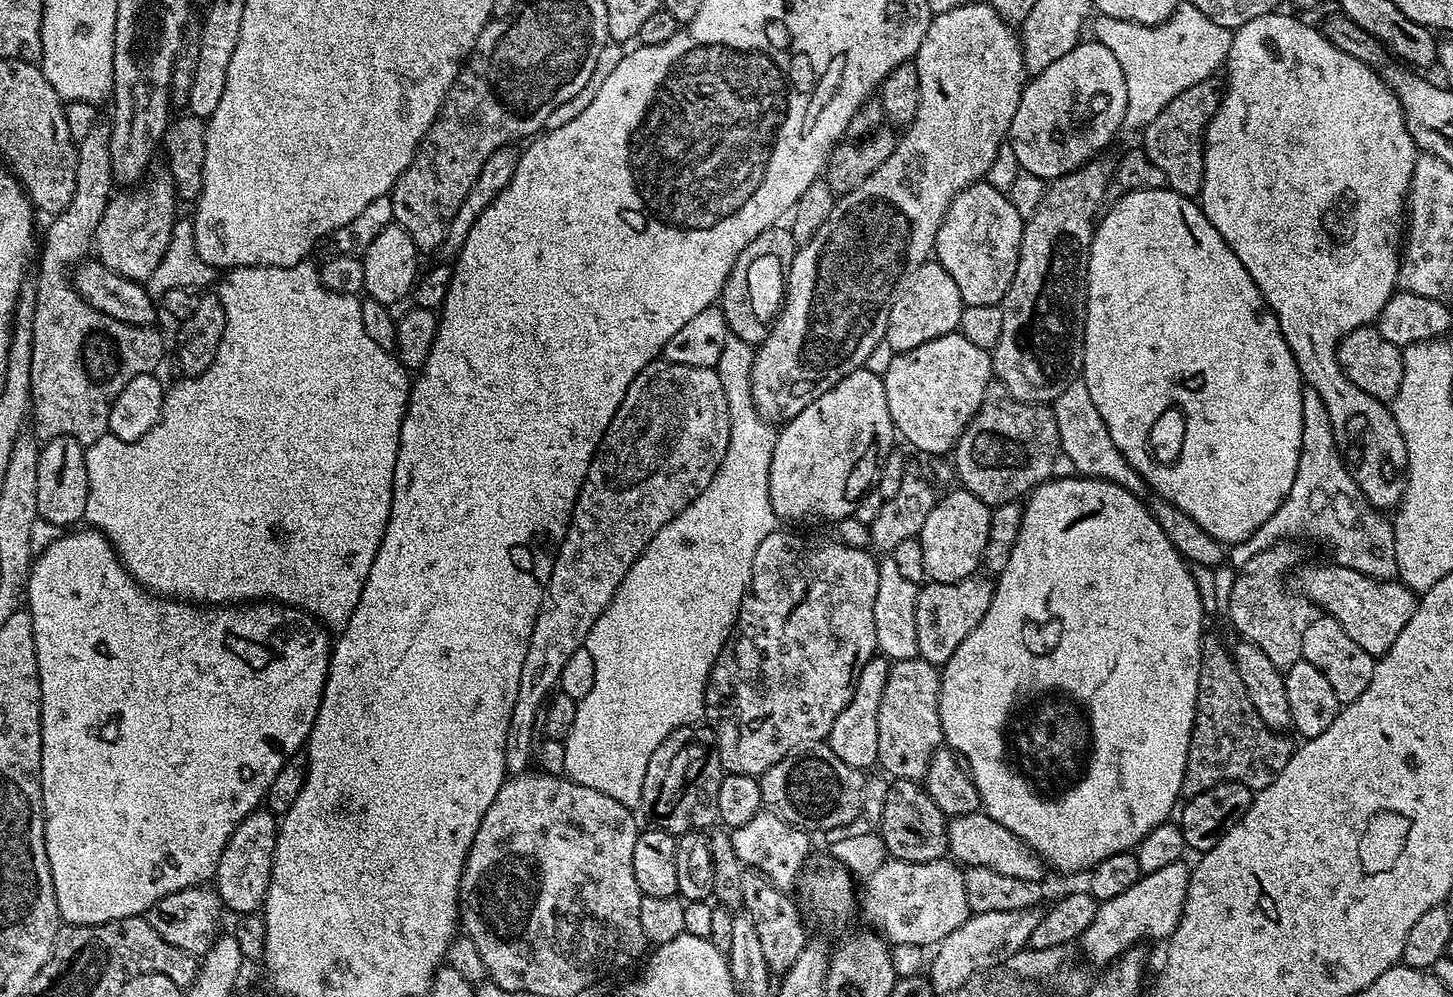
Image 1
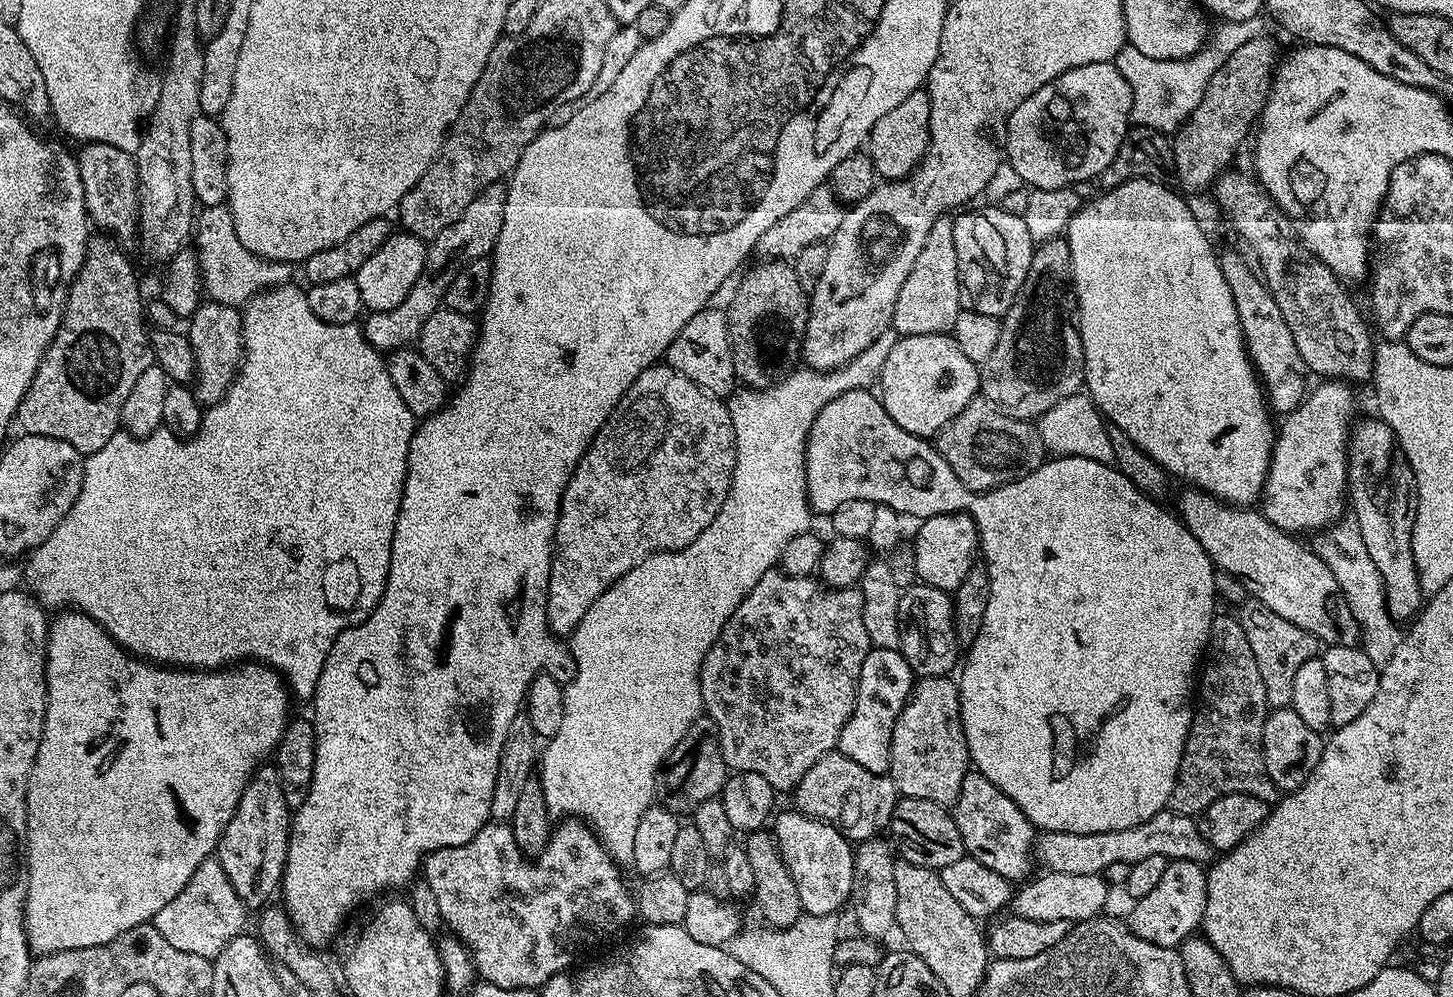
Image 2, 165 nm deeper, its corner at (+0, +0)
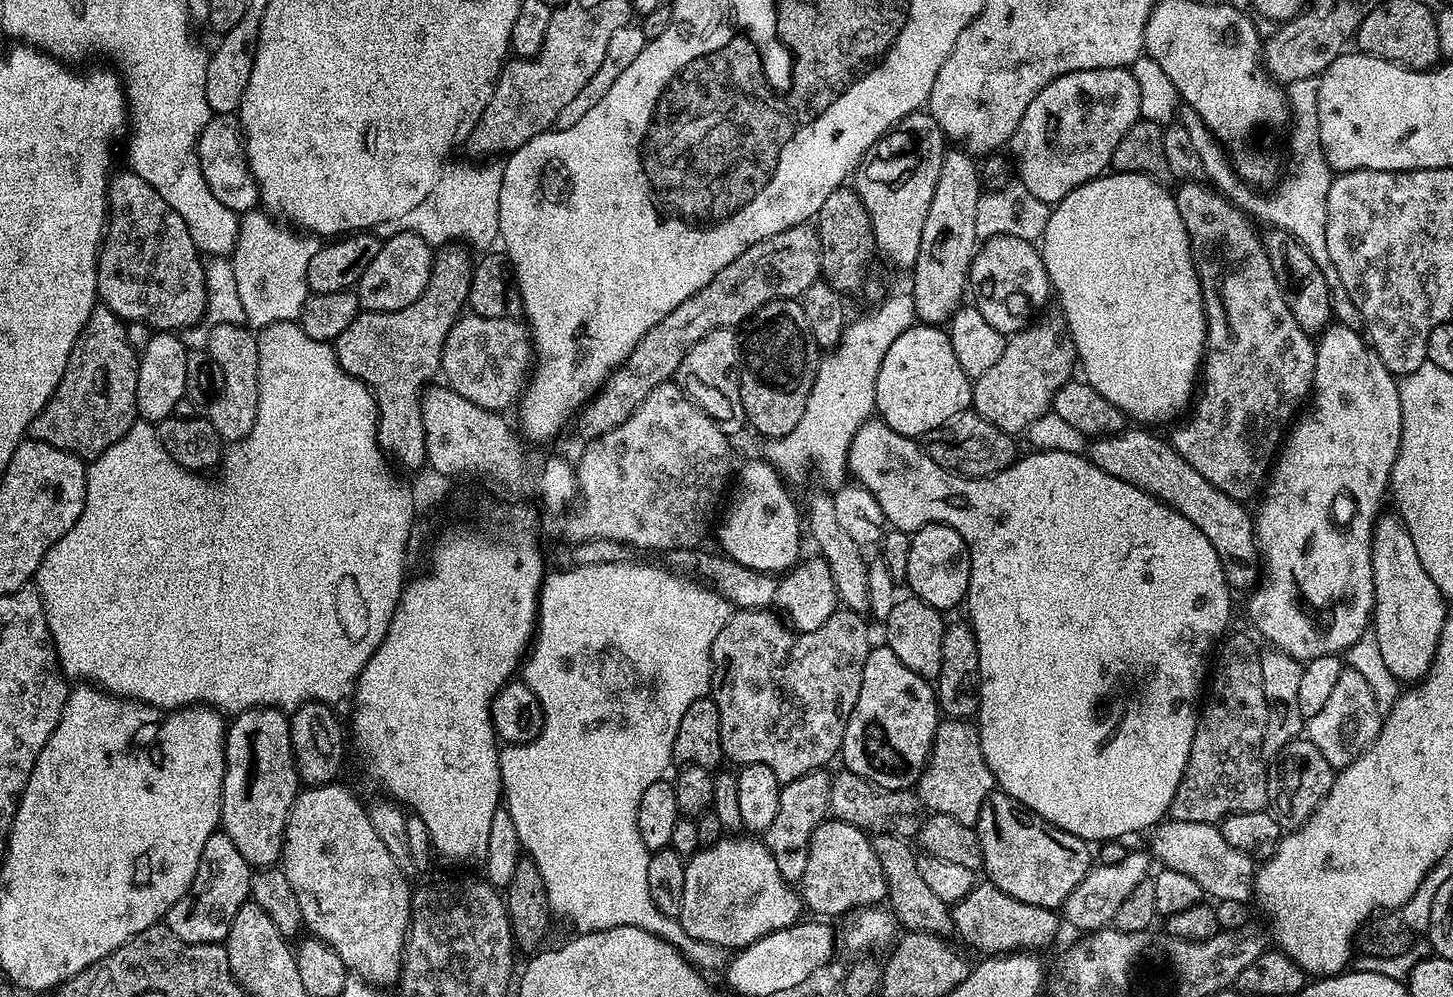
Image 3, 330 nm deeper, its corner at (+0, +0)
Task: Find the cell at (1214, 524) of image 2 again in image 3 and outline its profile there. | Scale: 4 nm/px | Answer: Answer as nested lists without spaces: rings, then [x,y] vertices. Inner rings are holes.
[[[1132,427],[1117,432],[1115,436],[1093,439],[1086,448],[1088,459],[1094,466],[1106,470],[1106,474],[1114,474],[1114,478],[1122,478],[1122,482],[1138,486],[1138,490],[1149,492],[1157,500],[1194,522],[1194,526],[1198,526],[1198,530],[1202,530],[1202,534],[1210,538],[1210,546],[1214,546],[1218,554],[1229,585],[1236,590],[1251,589],[1261,575],[1262,561],[1256,546],[1253,517],[1244,509],[1247,507],[1206,482],[1206,478],[1202,478],[1202,474],[1198,474],[1198,470],[1194,470],[1194,466],[1190,466],[1190,462],[1186,462],[1182,454],[1173,450],[1167,439],[1159,440],[1143,427]]]

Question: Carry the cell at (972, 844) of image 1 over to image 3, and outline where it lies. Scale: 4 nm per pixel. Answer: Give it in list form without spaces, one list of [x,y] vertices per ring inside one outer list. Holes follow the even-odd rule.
[[[1165,819],[1151,829],[1152,848],[1150,852],[1161,861],[1163,867],[1178,870],[1180,874],[1190,874],[1198,882],[1201,893],[1213,896],[1216,902],[1244,902],[1254,892],[1254,861],[1251,856],[1234,850],[1226,838],[1222,838],[1219,827],[1202,822],[1182,822]]]

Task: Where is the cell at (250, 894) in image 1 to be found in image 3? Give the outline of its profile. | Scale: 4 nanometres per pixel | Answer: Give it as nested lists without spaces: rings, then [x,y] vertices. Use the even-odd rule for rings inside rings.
[[[261,706],[258,708],[248,708],[245,712],[239,713],[233,720],[236,721],[233,724],[231,721],[227,725],[224,738],[224,789],[220,795],[220,824],[222,825],[222,831],[230,838],[230,842],[234,842],[234,846],[238,846],[238,854],[242,854],[242,858],[246,858],[246,862],[253,869],[270,868],[280,859],[280,851],[284,848],[284,831],[286,830],[288,815],[292,809],[292,804],[296,801],[296,793],[301,791],[302,788],[300,776],[296,772],[296,759],[294,758],[290,726],[288,725],[289,717],[279,708]]]

